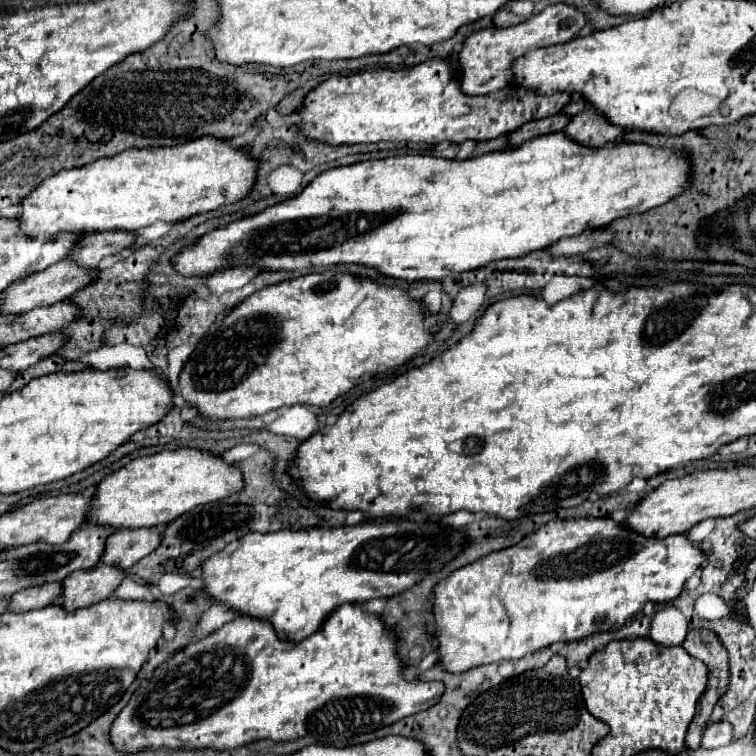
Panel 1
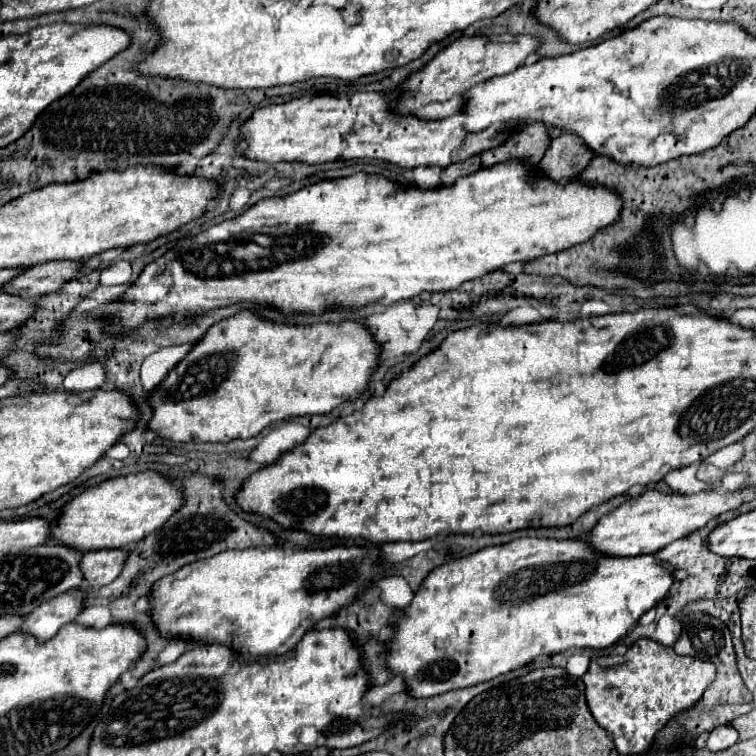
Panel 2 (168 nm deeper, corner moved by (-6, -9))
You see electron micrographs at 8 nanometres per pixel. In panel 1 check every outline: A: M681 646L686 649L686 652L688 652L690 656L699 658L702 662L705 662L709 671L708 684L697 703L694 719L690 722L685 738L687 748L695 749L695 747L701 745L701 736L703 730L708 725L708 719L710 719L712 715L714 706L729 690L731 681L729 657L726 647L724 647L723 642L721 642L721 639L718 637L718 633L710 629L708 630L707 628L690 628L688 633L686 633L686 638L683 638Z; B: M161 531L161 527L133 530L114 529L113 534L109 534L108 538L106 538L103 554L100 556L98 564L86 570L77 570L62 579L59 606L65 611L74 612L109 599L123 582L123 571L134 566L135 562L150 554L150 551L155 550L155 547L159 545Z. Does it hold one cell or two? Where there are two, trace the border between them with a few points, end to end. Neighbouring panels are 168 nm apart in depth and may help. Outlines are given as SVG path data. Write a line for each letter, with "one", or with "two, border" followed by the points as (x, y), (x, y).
A: one
B: two, border (99, 561), (111, 567), (123, 570)

